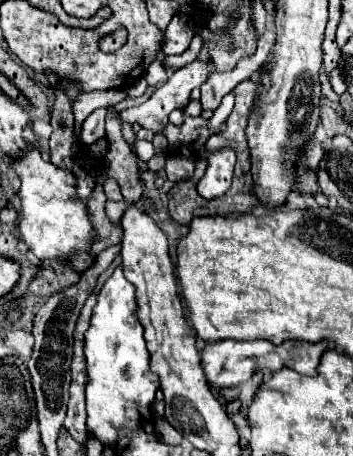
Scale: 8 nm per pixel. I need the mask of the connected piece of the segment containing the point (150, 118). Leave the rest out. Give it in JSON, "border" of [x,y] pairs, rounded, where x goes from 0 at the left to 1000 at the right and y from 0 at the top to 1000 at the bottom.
{"border":[[[555,132],[555,136],[544,136],[544,140],[533,140],[533,145],[510,149],[510,154],[499,154],[459,189],[448,189],[448,193],[436,197],[436,206],[431,206],[408,228],[380,232],[380,237],[363,237],[363,241],[346,241],[346,246],[334,250],[334,263],[340,263],[346,272],[351,272],[351,268],[368,272],[368,276],[397,272],[402,281],[425,281],[425,285],[436,285],[436,289],[459,289],[465,276],[476,272],[482,246],[499,241],[499,237],[521,237],[521,232],[538,224],[538,202],[544,202],[555,189],[572,189],[578,175],[584,175],[595,162],[601,162],[601,145],[584,145],[578,136]]]}

